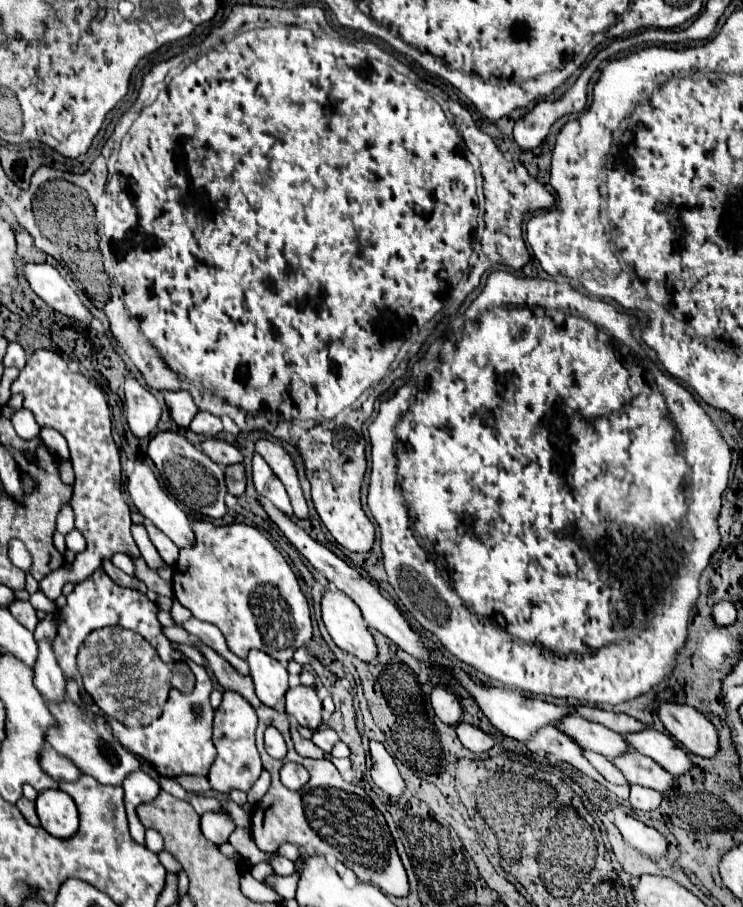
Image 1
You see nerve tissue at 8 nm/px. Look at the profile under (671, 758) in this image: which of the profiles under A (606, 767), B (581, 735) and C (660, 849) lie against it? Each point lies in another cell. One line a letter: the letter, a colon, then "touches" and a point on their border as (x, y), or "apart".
A: apart
B: touches (627, 742)
C: apart

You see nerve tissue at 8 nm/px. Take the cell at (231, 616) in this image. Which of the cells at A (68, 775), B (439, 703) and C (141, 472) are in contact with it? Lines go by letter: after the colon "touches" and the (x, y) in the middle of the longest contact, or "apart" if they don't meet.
A: apart
B: apart
C: touches (193, 538)

